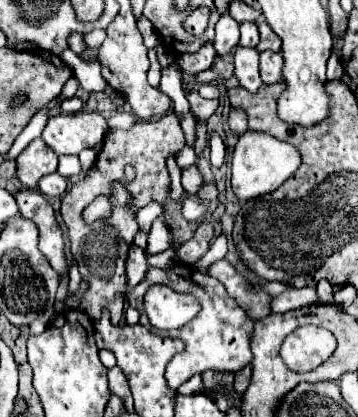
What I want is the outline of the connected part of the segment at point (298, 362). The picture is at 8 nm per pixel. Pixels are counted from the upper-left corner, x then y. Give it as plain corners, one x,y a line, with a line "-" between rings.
319,326
297,328
281,346
281,358
291,370
313,370
335,352
335,336

